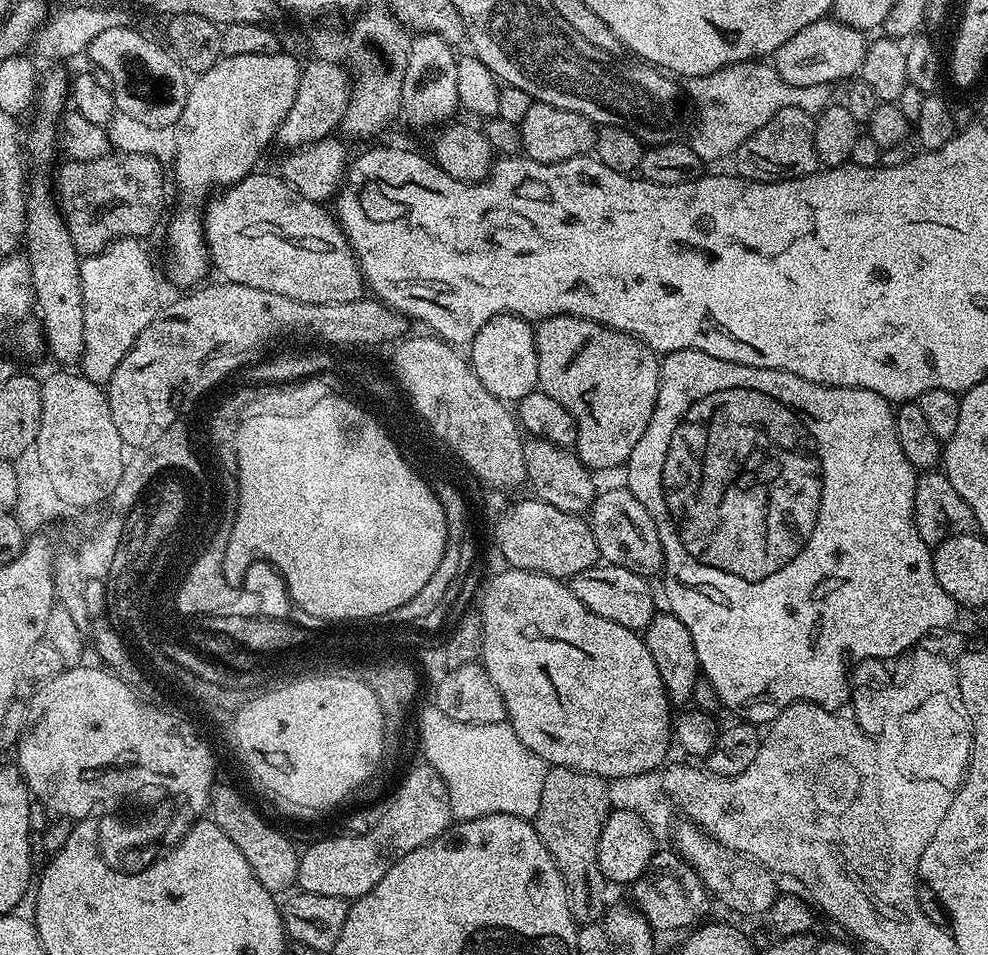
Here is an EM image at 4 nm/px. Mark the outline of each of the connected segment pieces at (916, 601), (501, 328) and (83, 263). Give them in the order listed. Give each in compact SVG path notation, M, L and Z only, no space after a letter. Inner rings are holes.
M683 348L677 352L669 352L660 360L660 385L658 386L658 398L654 406L654 414L646 426L646 434L638 438L638 446L630 454L626 465L628 471L628 480L626 487L646 506L646 510L654 518L654 526L658 526L658 538L662 542L664 551L664 566L662 577L664 576L664 596L668 599L666 604L667 611L690 630L690 638L694 638L694 650L698 650L698 662L703 679L708 680L714 686L718 694L721 705L732 712L737 712L741 721L754 724L757 726L767 725L786 706L791 704L805 703L817 704L829 710L840 710L840 708L849 703L850 700L850 673L853 667L862 660L875 660L883 662L899 657L909 649L915 649L924 636L932 633L940 633L951 629L956 624L956 612L958 606L938 586L938 578L934 578L934 566L932 565L933 549L922 538L916 529L916 519L914 518L914 490L916 489L916 469L906 462L906 454L902 454L902 446L898 446L898 430L896 429L896 418L894 415L893 405L886 398L874 394L874 390L865 388L830 388L827 384L815 384L806 378L798 378L798 374L783 372L777 368L755 368L745 364L735 364L726 362L722 358L714 358L710 354L702 354L702 350L693 348Z
M507 312L490 318L486 326L482 326L482 330L478 330L478 334L472 339L470 351L474 374L494 398L503 402L519 402L526 398L526 394L537 391L536 334L533 325L521 316L511 316Z
M122 236L112 241L108 247L93 256L85 256L80 261L80 277L82 278L82 302L84 317L82 318L82 342L84 352L80 356L79 371L87 380L101 386L107 385L108 379L118 370L118 362L126 358L126 354L134 346L134 342L154 322L156 313L161 311L160 284L156 281L156 268L148 257L139 239Z

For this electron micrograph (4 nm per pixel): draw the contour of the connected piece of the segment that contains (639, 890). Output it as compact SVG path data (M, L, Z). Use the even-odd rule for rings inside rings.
M664 848L652 856L650 866L636 880L630 892L634 896L633 903L642 913L651 928L660 930L683 930L699 923L708 910L710 893L702 882L699 874L680 857L679 853Z

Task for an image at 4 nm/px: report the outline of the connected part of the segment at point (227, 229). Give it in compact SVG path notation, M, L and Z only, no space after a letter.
M253 171L251 176L227 185L207 201L208 209L203 209L202 219L211 267L215 271L217 268L229 284L258 286L258 290L286 294L286 298L311 304L341 304L361 299L366 292L364 276L339 220L329 209L327 212L323 203L304 197L279 175L260 171Z

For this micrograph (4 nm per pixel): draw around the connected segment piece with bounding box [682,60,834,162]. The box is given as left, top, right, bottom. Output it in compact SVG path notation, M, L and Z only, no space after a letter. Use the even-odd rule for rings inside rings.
M743 60L741 64L728 64L705 76L690 76L683 81L683 91L692 99L696 107L696 129L692 132L690 143L694 154L706 162L731 157L778 110L801 108L819 114L833 103L833 89L827 84L818 86L790 86L774 74L771 63Z

